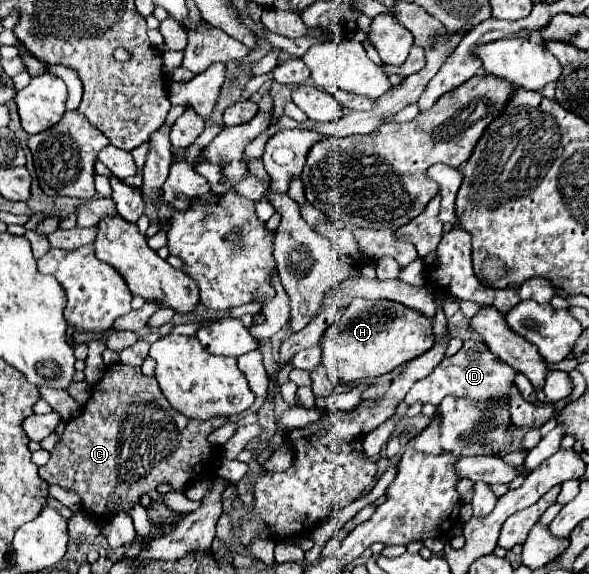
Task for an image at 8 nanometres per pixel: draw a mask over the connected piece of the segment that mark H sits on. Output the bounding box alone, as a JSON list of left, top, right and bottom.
[322,299,434,384]

